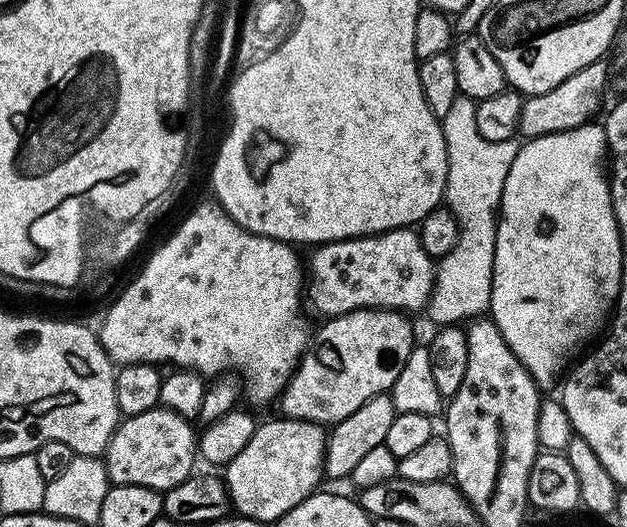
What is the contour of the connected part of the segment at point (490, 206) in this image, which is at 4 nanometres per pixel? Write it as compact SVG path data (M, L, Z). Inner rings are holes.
M464 96L455 100L450 114L443 119L449 145L449 179L445 189L447 209L457 222L457 245L435 270L433 296L427 315L440 327L457 326L490 313L493 304L493 269L497 251L497 224L507 176L517 159L516 141L491 144L479 136L475 124L478 103Z

